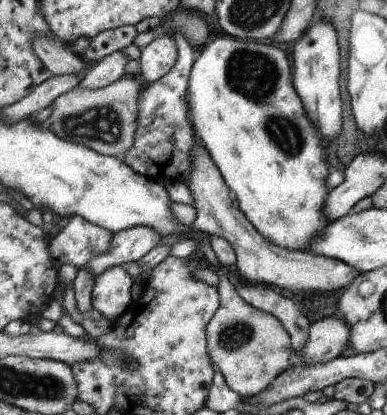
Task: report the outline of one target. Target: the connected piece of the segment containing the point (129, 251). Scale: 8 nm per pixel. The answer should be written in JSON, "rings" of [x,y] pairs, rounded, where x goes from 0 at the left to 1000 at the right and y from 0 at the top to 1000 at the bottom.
{"rings":[[[346,545],[289,569],[289,598],[243,612],[214,646],[222,646],[245,672],[289,641],[315,641],[320,631],[359,629],[413,583],[419,569],[388,545]]]}

